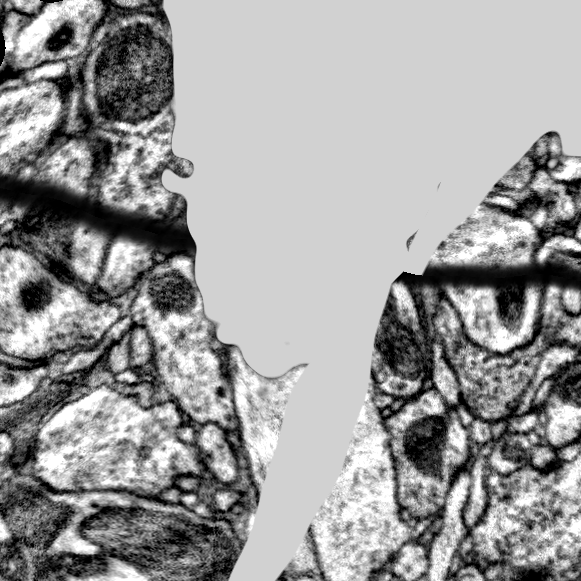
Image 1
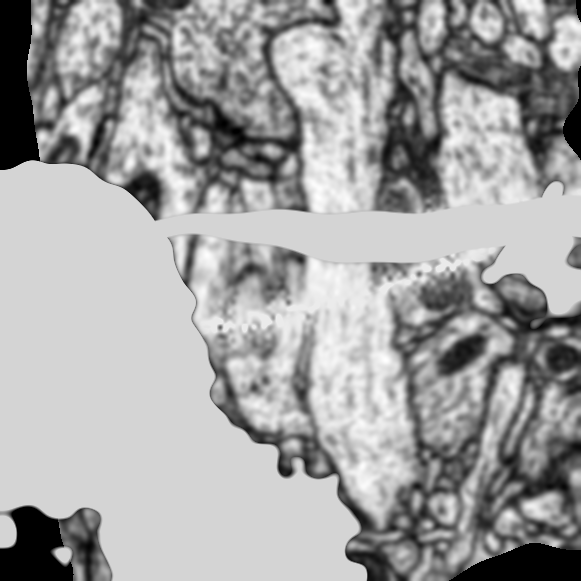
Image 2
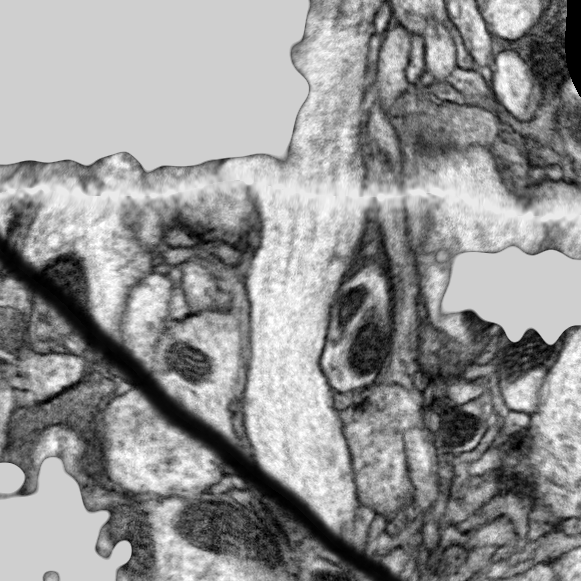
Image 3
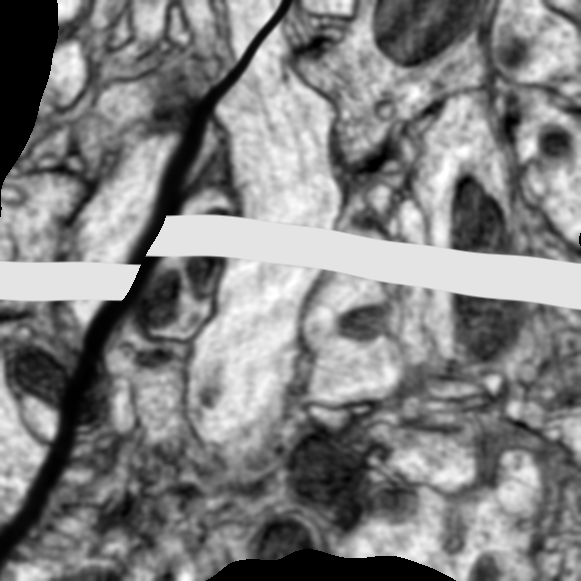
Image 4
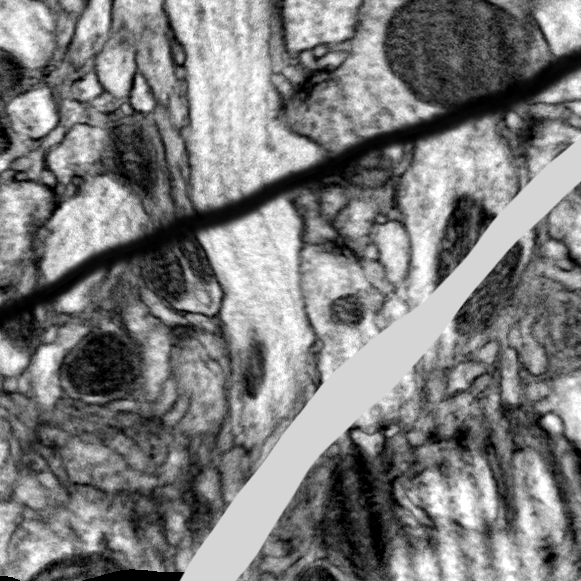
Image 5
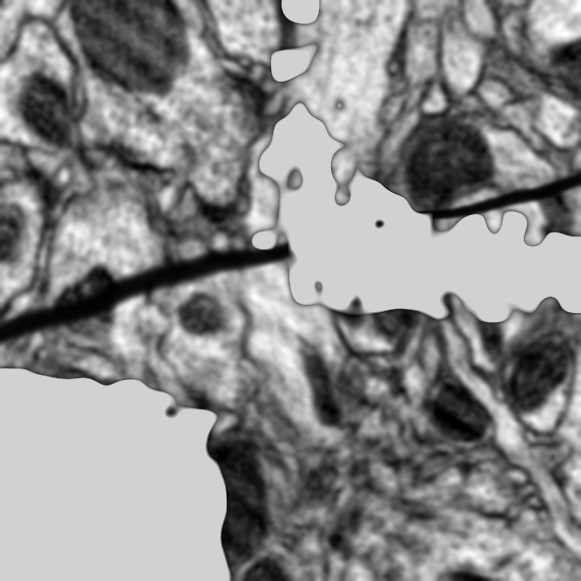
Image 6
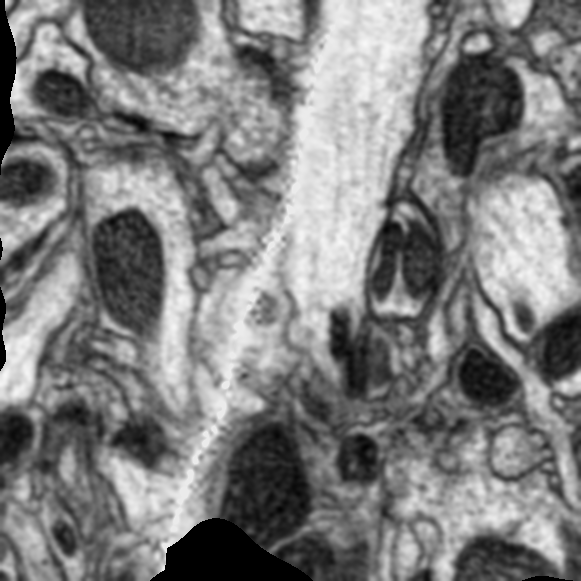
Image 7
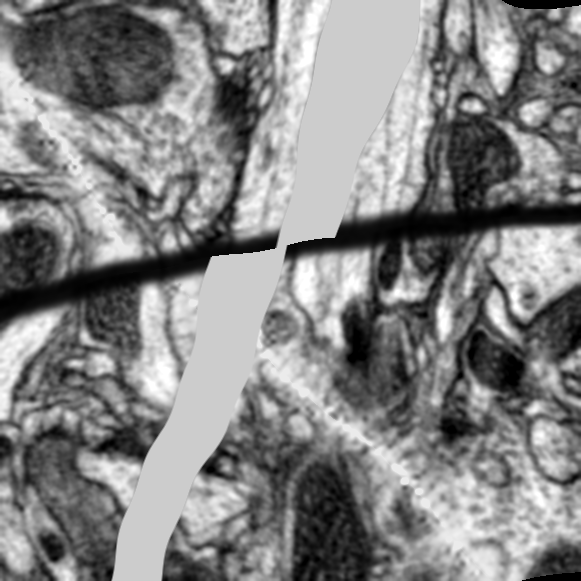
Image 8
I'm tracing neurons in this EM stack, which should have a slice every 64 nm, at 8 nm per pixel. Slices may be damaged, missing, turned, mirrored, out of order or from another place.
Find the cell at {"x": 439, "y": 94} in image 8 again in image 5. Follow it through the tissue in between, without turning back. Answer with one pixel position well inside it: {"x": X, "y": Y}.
{"x": 178, "y": 109}

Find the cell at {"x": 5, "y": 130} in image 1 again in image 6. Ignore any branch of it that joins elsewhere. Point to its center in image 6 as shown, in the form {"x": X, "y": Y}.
{"x": 0, "y": 102}

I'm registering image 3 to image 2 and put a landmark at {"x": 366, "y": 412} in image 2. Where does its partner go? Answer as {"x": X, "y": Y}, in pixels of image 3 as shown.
{"x": 311, "y": 464}

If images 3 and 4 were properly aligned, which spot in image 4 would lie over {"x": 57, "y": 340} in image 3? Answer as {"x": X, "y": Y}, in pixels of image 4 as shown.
{"x": 534, "y": 388}

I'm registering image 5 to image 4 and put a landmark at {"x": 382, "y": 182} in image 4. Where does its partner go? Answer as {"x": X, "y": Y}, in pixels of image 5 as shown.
{"x": 359, "y": 201}

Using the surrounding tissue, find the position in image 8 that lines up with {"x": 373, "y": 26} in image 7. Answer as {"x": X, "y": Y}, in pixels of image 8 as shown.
{"x": 312, "y": 33}

